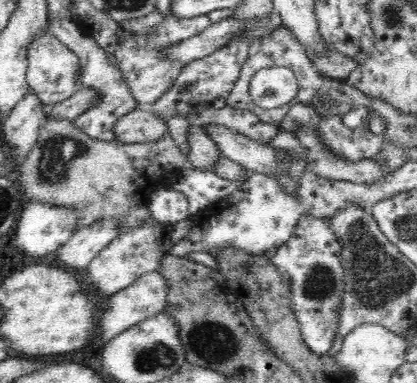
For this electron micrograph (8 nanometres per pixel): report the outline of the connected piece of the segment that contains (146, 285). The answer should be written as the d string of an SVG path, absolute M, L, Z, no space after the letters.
M158 271L146 273L138 277L138 280L132 286L118 291L115 295L103 301L104 311L98 317L97 328L100 331L100 339L104 341L105 345L126 329L151 319L166 309L166 299L168 299L168 284L166 284L166 281L168 280L162 277Z

